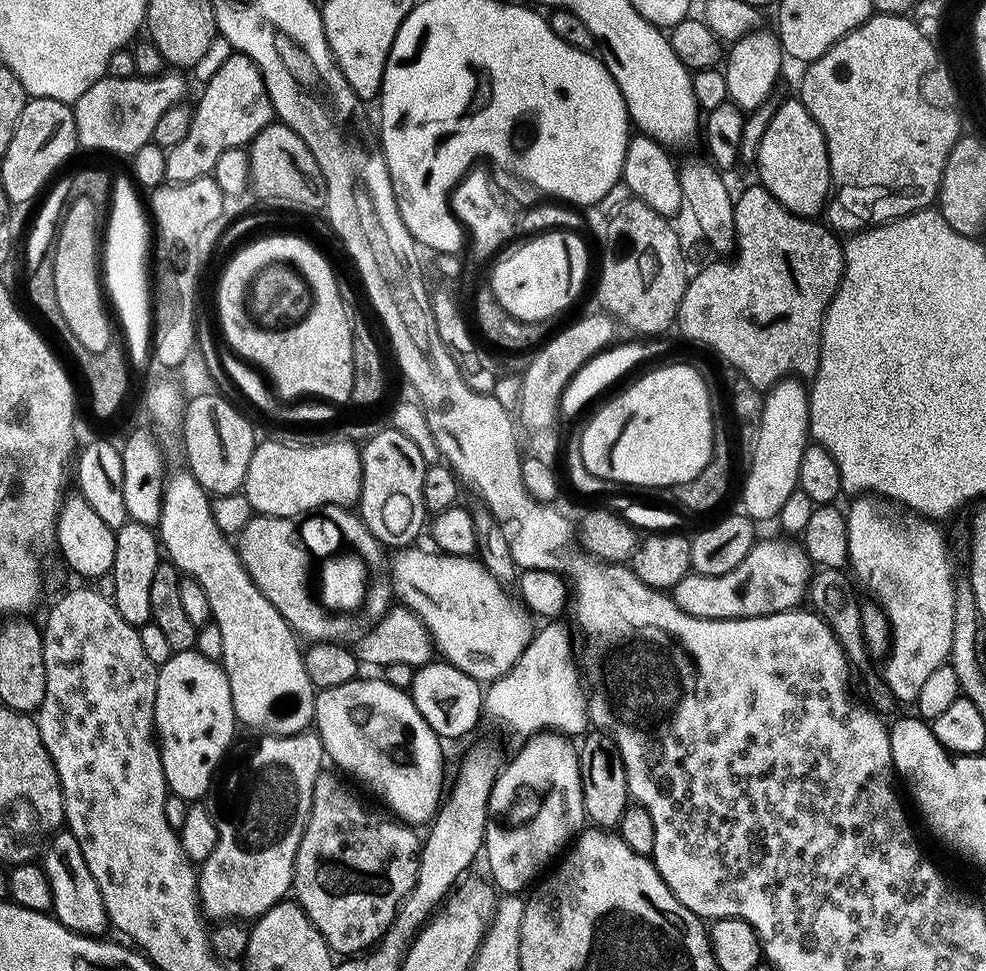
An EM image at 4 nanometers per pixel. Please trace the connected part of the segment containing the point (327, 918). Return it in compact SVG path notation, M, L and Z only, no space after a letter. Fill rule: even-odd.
M321 771L320 777L314 782L314 798L306 830L302 834L302 842L298 842L298 854L294 858L292 892L296 903L310 918L312 925L323 934L329 948L364 950L373 943L372 924L378 923L383 916L395 916L400 903L415 886L422 840L419 835L416 837L417 829L403 820L395 819L383 811L368 812L367 806L339 780L341 777L335 771L328 771Z

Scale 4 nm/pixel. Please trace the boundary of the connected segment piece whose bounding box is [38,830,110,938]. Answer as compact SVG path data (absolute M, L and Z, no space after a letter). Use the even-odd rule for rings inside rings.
M60 830L48 836L39 853L38 863L50 882L51 915L56 917L57 922L70 931L77 932L79 936L103 937L107 933L104 931L109 931L110 928L106 906L102 902L98 882L94 882L94 874L90 874L90 866L86 866L86 858L82 858L78 838L74 838L74 834L67 830Z

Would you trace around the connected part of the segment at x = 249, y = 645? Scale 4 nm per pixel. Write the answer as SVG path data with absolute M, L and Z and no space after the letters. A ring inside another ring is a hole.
M180 466L177 472L169 471L164 482L164 501L158 525L158 539L166 553L167 559L180 569L185 577L197 580L206 590L206 598L210 601L212 620L222 630L222 667L228 675L232 705L236 711L236 719L248 728L265 728L263 731L277 736L293 736L299 732L307 732L313 727L316 718L316 693L310 678L306 674L304 652L300 648L301 641L297 633L278 614L278 610L254 586L248 571L242 566L240 555L236 552L233 541L225 536L212 517L212 500L204 491L194 474L187 467ZM283 700L292 700L279 712L276 707Z

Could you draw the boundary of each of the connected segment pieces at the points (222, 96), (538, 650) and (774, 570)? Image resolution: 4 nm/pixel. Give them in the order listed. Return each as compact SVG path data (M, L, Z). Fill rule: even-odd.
M230 54L211 74L208 89L193 109L186 138L167 151L165 179L171 183L184 183L209 175L222 152L245 147L267 124L273 123L274 105L268 97L267 86L259 66L248 56Z
M550 620L547 621L546 626L540 631L540 629L533 635L530 644L523 650L522 655L519 660L516 661L515 665L511 668L510 671L507 672L506 675L502 675L502 677L498 680L495 680L487 685L487 688L484 692L484 706L483 713L488 717L488 715L500 722L508 731L510 731L510 740L514 743L514 746L520 746L527 742L531 737L539 734L539 732L543 731L557 731L559 733L563 733L570 738L576 738L576 735L580 734L580 736L585 735L590 728L590 721L588 718L588 695L585 683L582 679L582 674L577 664L577 661L574 657L574 652L572 656L572 642L570 640L570 632L567 626L562 623L562 620Z
M778 538L759 539L747 556L727 573L701 576L689 572L672 589L676 605L692 617L707 620L742 620L769 616L799 607L809 593L812 563L801 545Z

